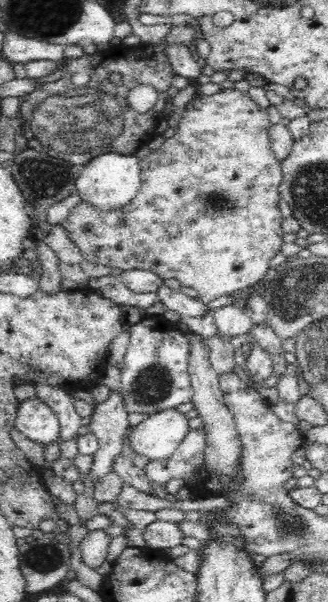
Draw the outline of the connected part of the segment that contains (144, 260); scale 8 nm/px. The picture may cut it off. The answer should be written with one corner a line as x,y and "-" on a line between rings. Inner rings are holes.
233,89
220,90
214,95
198,95
192,101
186,104
185,111
179,121
178,127
175,129
176,134
171,139
166,139
164,145
156,151
142,159
140,159
141,167
141,186
133,197
132,201
111,210
104,210
88,204
88,202
79,202
74,209
70,209
70,215
62,221
62,227
67,231
74,245
80,250
83,259
93,263
94,265
104,265
112,269
122,269
122,271
130,271
130,269
143,269
144,271
153,271
162,280
175,279
180,281
184,287
192,287
200,293
198,299
204,304
222,297
222,295
238,296
243,290
243,294
247,294
249,287
256,285
260,279
269,280
273,272
270,270
270,260
280,253
280,247
284,241
285,231
282,230
284,216
278,208
280,198
279,185
283,175
281,170
281,160
279,160
272,152
270,146
269,130
273,124
268,118
266,108
261,108
248,96
248,92
241,92

